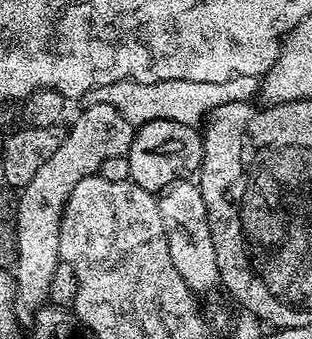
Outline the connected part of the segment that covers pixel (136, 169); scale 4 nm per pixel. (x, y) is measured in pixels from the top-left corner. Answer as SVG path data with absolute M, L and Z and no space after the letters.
M155 120L138 125L133 146L127 152L130 181L141 190L156 194L174 180L182 180L198 173L203 162L203 138L198 127L182 125L181 122Z

